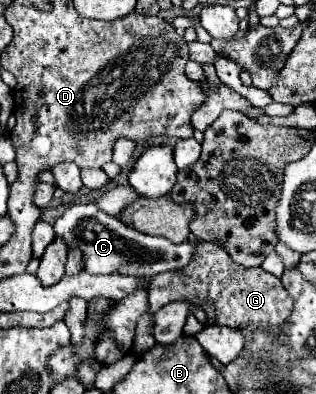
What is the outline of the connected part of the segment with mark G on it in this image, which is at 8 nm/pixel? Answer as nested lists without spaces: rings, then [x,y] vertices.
[[[201,242],[191,258],[191,262],[181,270],[171,270],[157,274],[149,284],[149,308],[137,322],[137,334],[135,334],[135,346],[133,352],[143,354],[151,350],[157,342],[153,338],[153,314],[173,300],[191,300],[195,304],[201,304],[199,300],[215,300],[215,322],[225,326],[237,326],[245,328],[247,340],[251,338],[251,332],[259,326],[271,326],[277,328],[279,322],[283,322],[293,306],[293,300],[289,300],[289,294],[281,286],[281,280],[269,272],[259,268],[243,268],[237,266],[225,250],[221,250],[213,242]]]

